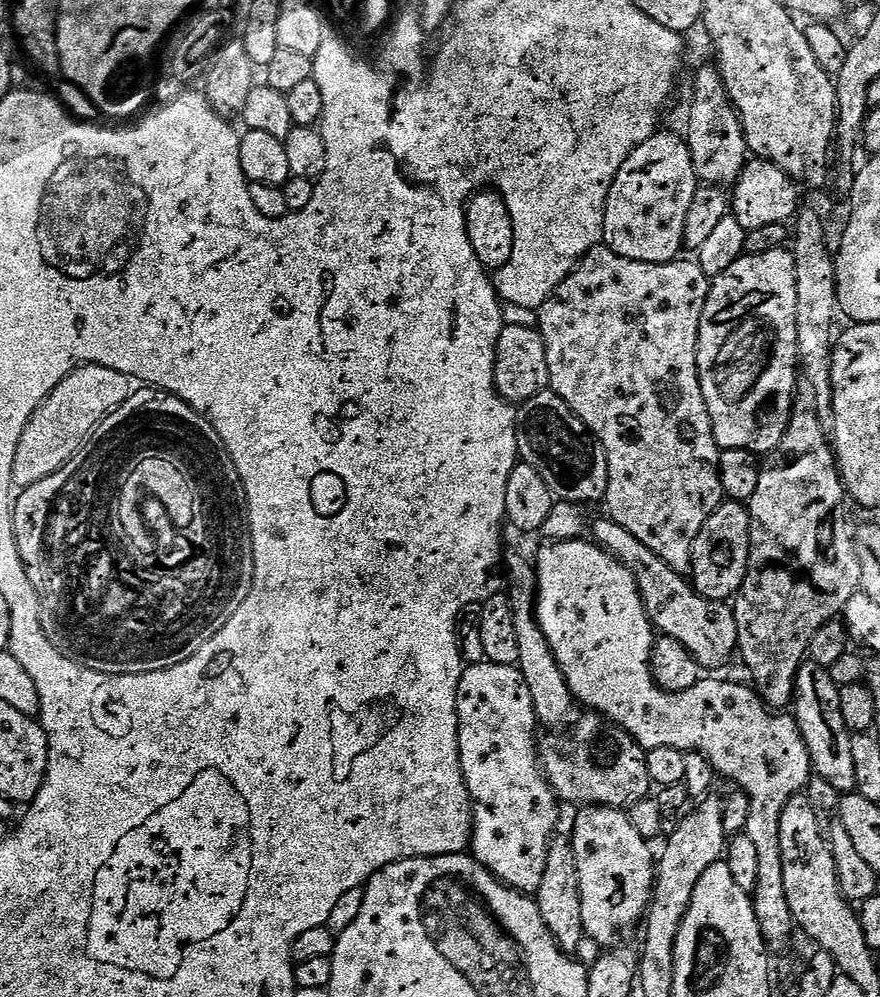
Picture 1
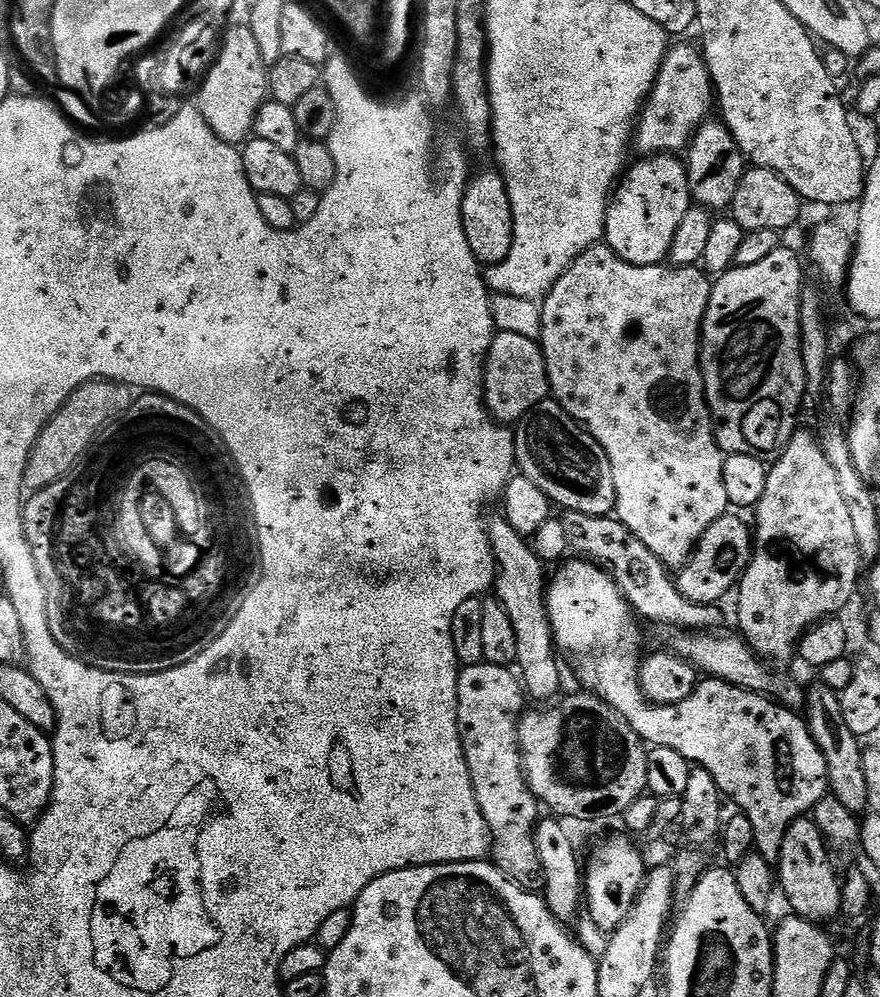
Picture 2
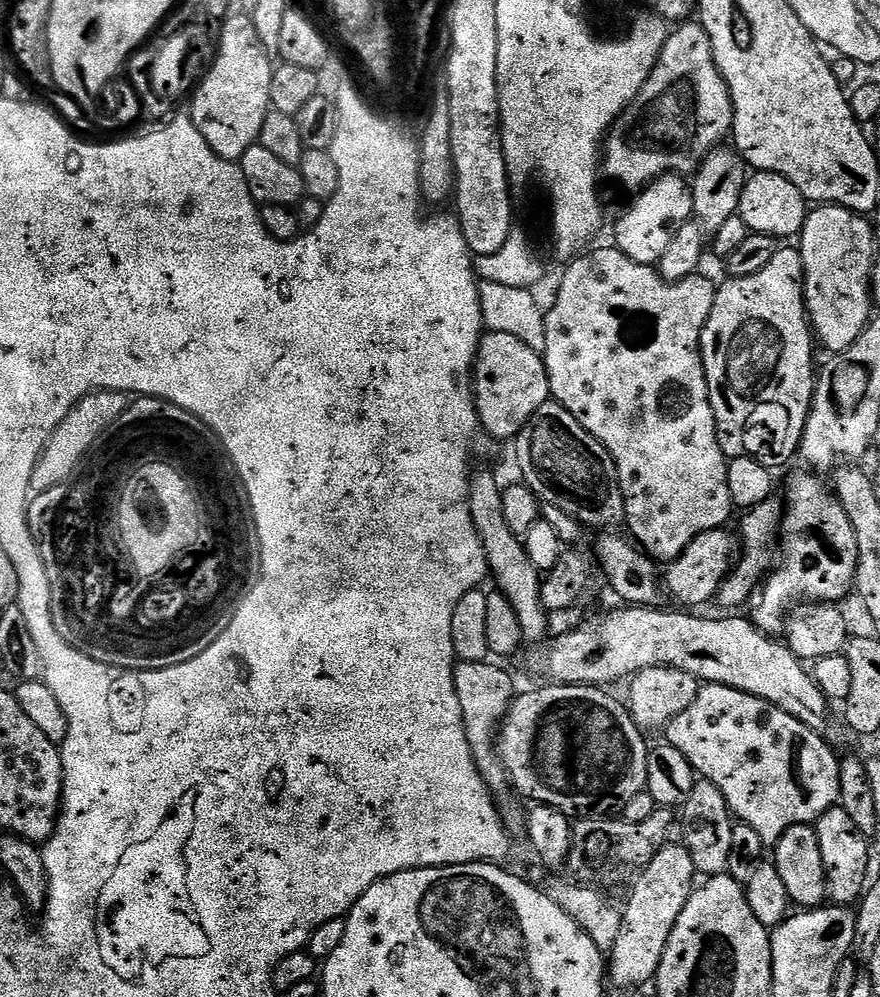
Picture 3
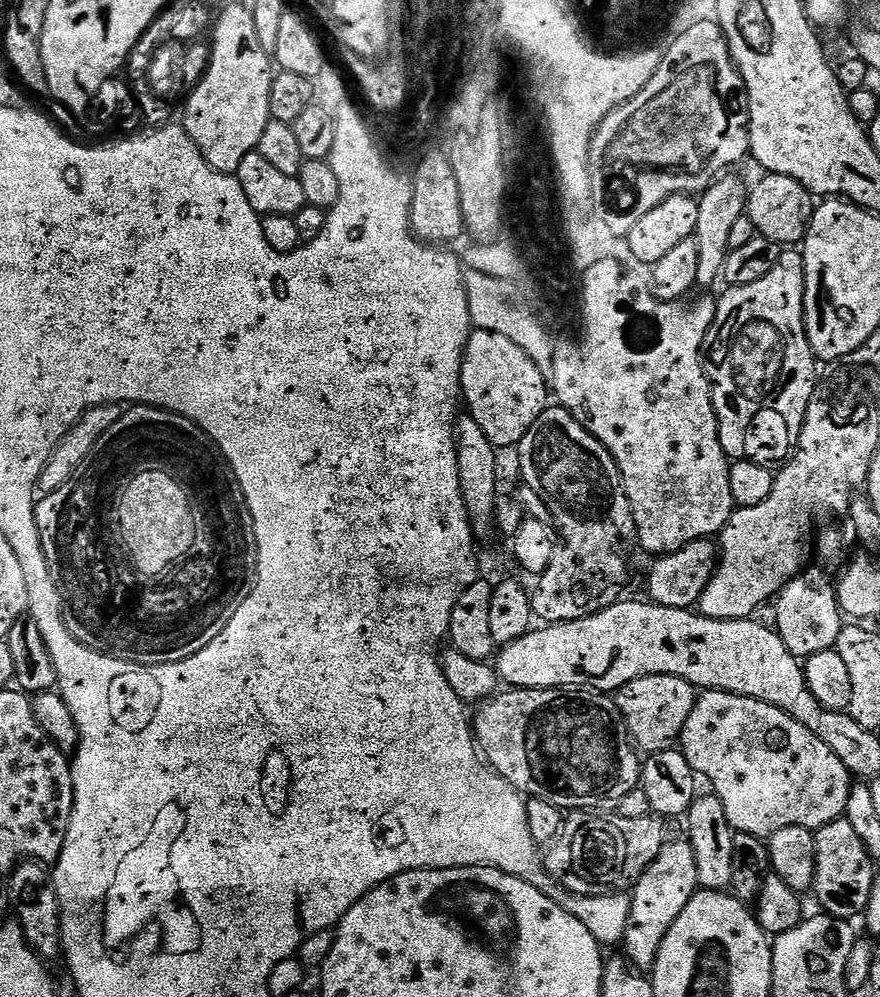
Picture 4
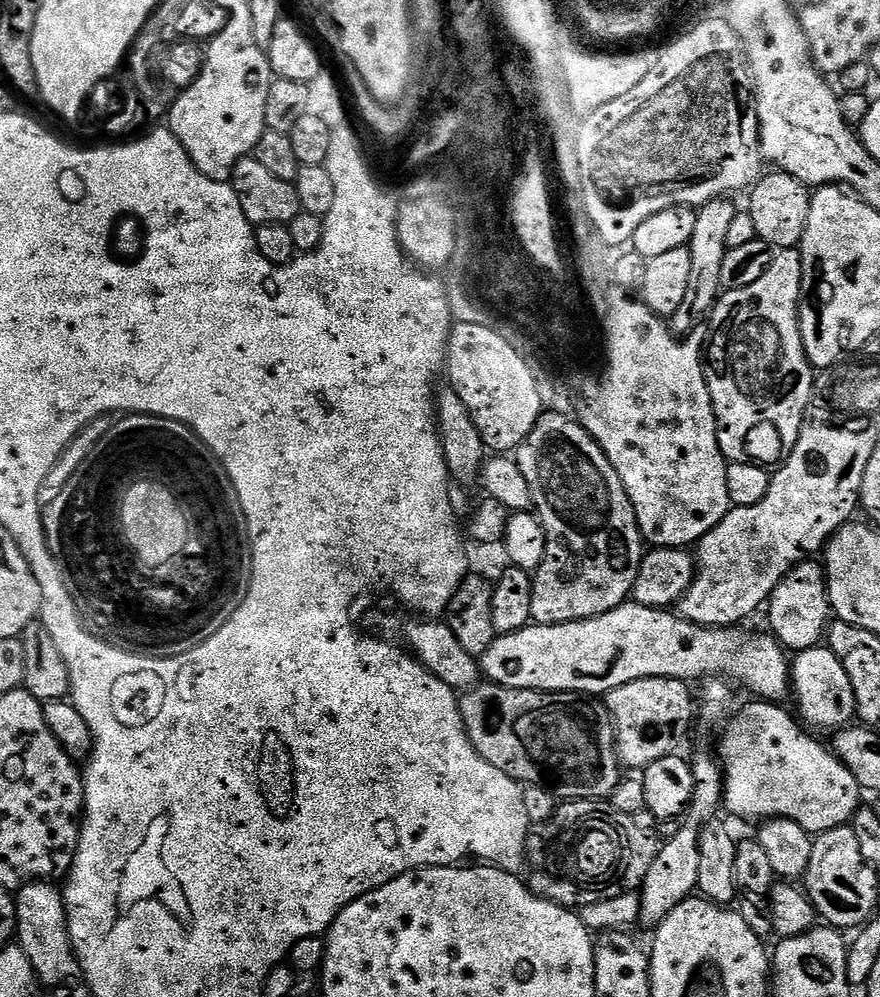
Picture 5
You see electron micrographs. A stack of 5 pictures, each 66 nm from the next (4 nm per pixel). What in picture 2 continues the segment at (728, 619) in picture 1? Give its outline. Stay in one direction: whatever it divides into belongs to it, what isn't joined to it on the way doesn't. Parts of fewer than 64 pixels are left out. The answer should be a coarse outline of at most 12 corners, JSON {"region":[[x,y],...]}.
{"region":[[563,509],[569,549],[609,572],[641,619],[717,629],[616,517]]}

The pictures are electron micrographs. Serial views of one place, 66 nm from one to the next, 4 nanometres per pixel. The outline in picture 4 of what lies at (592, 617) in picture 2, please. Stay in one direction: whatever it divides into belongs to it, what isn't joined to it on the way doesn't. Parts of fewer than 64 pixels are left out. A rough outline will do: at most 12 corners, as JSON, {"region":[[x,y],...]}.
{"region":[[701,691],[680,740],[734,833],[844,816],[842,758],[790,714]]}

